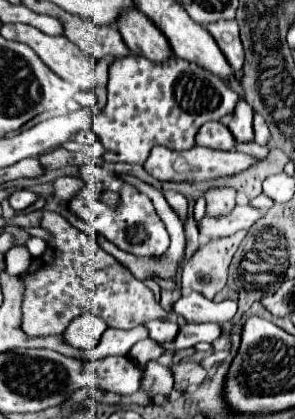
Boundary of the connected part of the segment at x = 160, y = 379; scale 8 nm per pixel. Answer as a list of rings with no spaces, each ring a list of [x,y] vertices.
[[[152,360],[144,366],[144,374],[146,374],[146,378],[144,378],[142,386],[152,398],[156,398],[156,396],[168,398],[170,396],[170,392],[172,392],[172,374],[170,374],[168,366]]]

